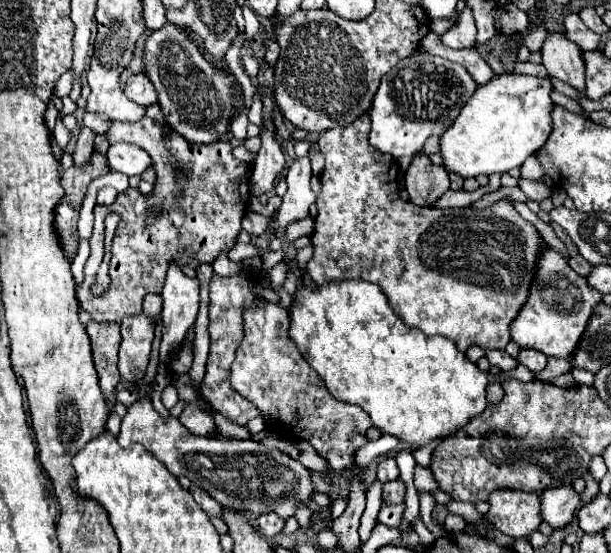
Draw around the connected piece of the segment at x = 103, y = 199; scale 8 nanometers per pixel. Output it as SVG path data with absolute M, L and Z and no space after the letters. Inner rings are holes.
M103 187L103 189L99 189L96 201L98 204L109 206L115 199L117 199L117 191L113 187Z

